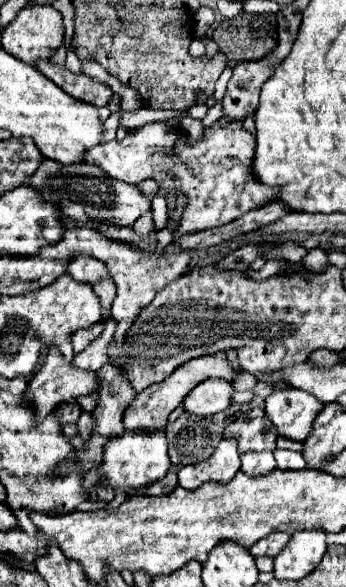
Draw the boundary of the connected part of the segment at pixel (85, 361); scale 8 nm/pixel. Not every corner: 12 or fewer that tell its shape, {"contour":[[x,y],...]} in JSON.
{"contour":[[115,320],[103,334],[73,358],[75,368],[97,372],[109,360]]}

